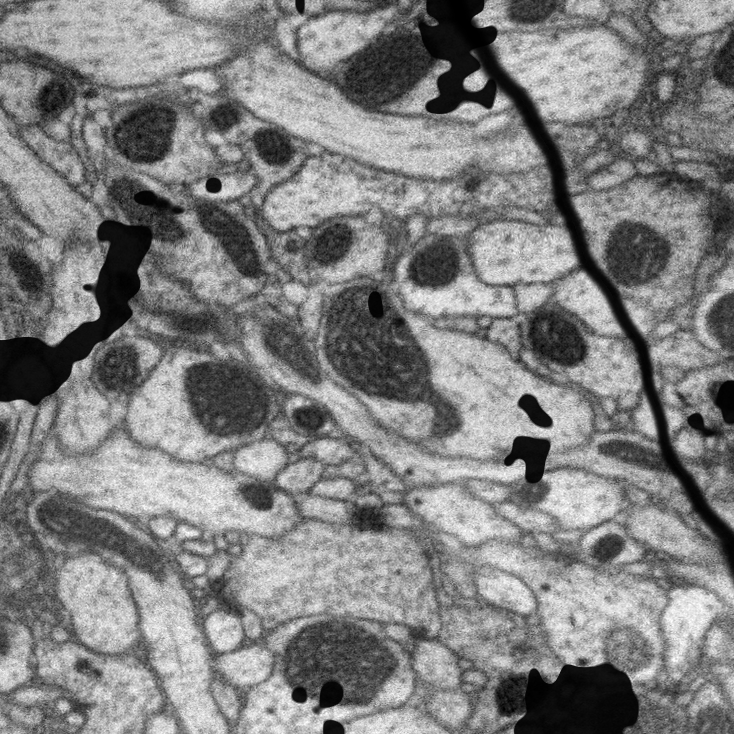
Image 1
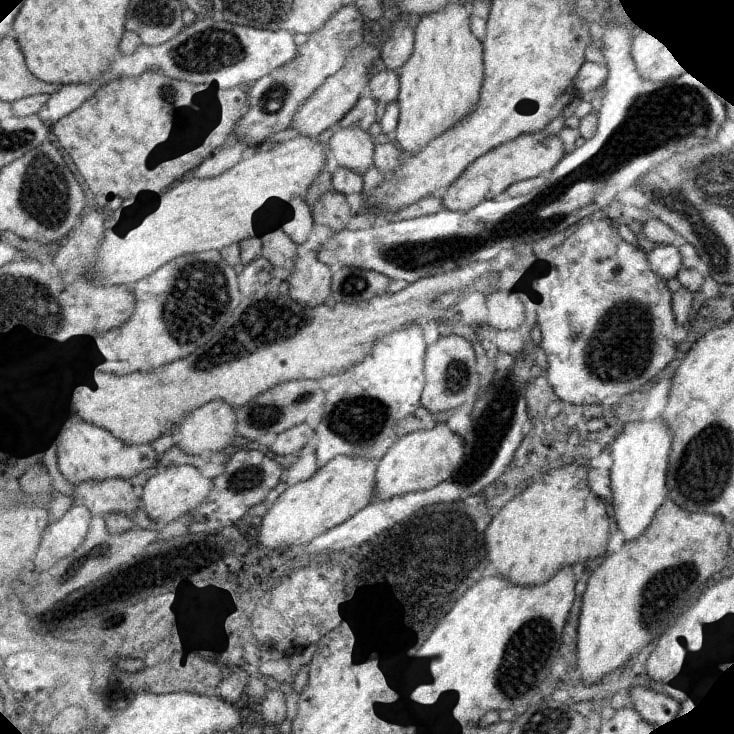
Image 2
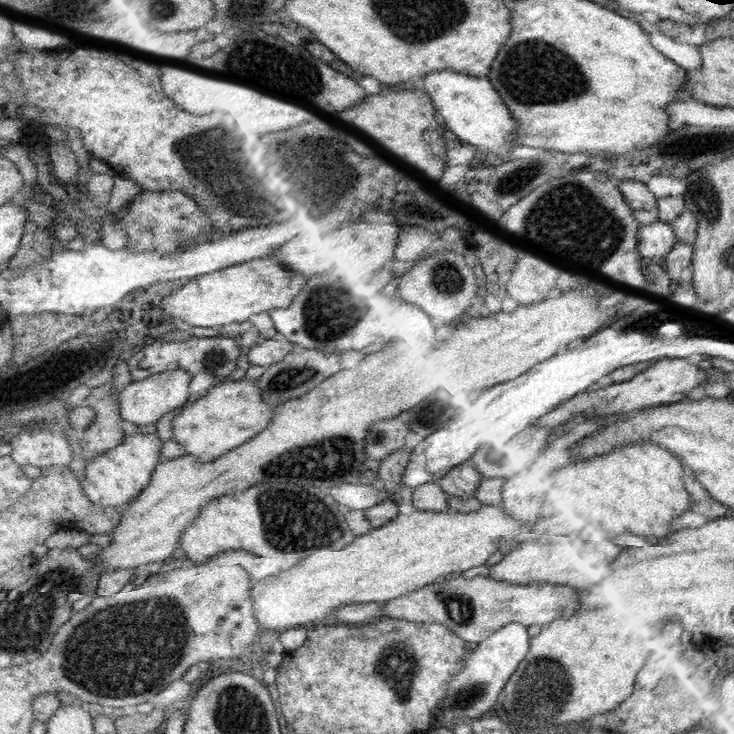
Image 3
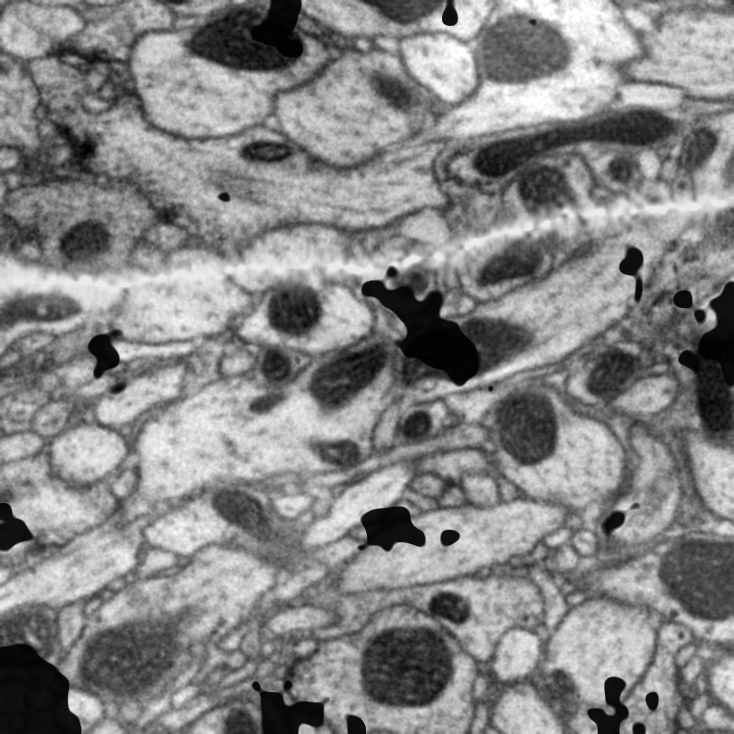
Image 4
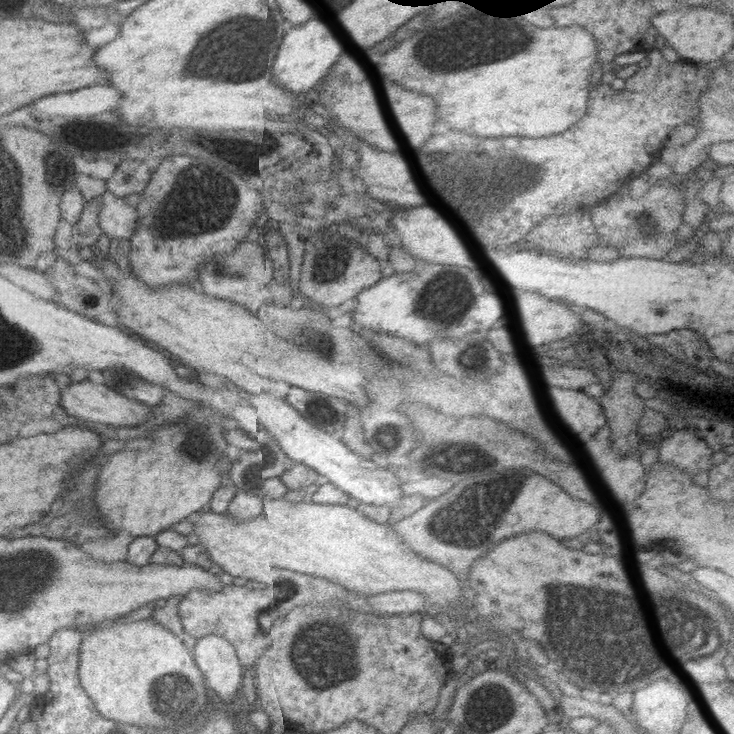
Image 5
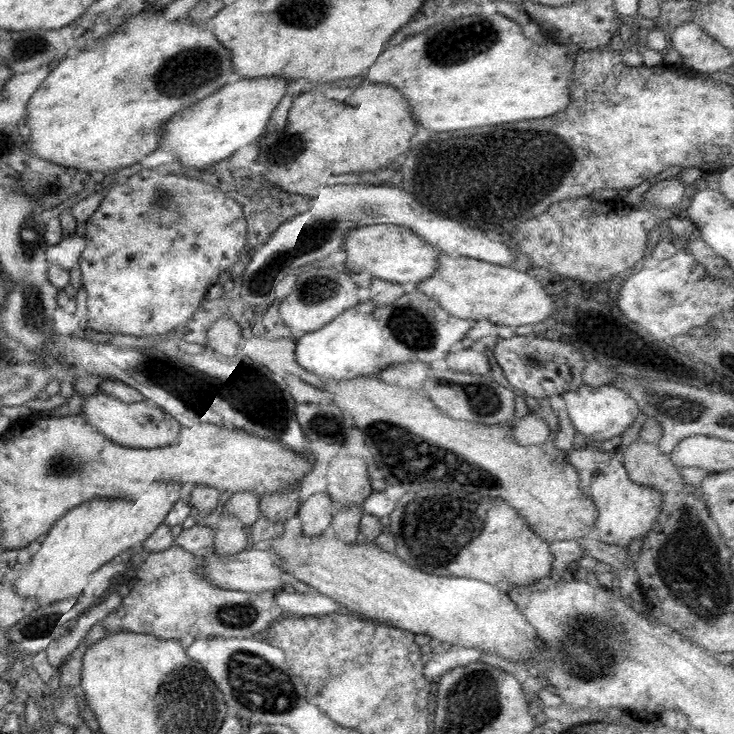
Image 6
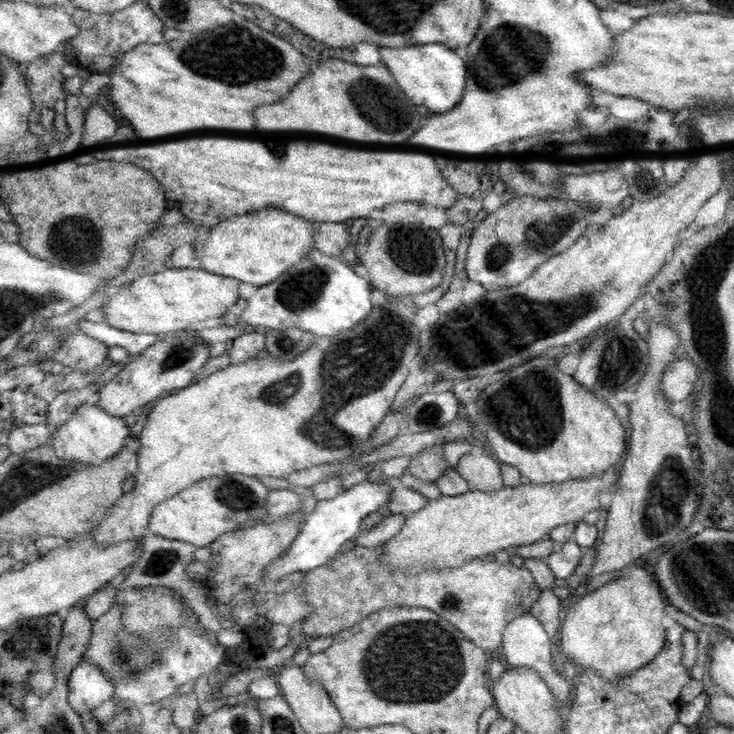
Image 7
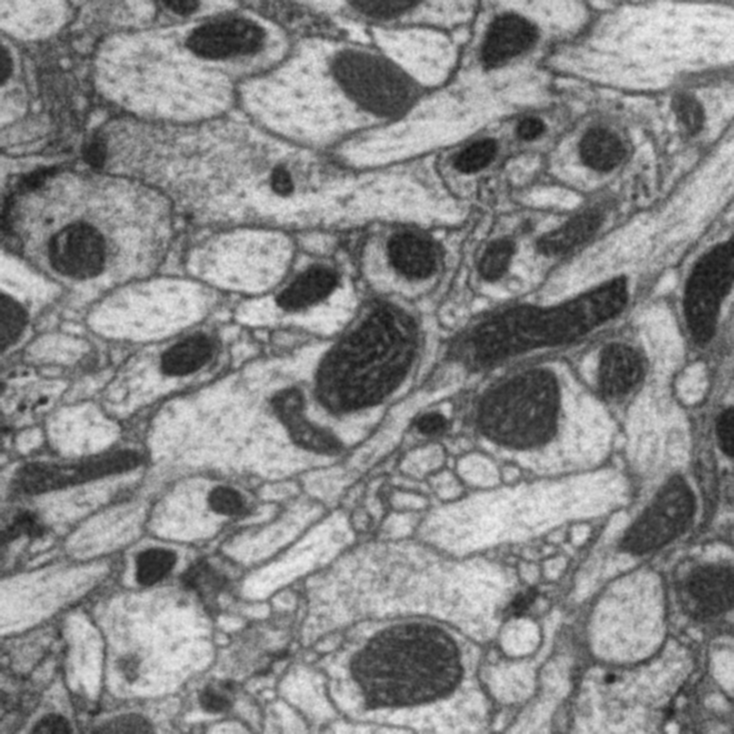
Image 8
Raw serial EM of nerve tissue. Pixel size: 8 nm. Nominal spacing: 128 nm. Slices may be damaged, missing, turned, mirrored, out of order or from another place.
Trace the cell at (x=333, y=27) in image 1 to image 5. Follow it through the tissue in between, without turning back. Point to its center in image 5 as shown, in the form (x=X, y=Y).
(x=305, y=53)

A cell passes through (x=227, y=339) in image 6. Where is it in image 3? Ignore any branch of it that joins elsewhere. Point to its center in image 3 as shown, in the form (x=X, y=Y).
(x=533, y=278)

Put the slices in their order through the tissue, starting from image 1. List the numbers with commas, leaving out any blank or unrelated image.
1, 8, 7, 4, 5, 3, 2, 6

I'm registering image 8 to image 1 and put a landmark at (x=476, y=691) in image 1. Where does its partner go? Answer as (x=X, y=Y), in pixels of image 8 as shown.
(x=265, y=695)

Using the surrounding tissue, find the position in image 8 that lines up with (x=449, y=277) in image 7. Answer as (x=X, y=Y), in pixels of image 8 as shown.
(x=450, y=288)

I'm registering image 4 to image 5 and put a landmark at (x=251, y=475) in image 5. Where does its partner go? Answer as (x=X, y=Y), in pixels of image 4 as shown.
(x=482, y=471)

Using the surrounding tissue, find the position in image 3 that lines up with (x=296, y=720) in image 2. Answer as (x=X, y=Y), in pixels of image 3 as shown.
(x=81, y=149)

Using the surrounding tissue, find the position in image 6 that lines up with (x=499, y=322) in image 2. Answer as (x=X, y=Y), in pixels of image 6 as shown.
(x=236, y=317)

